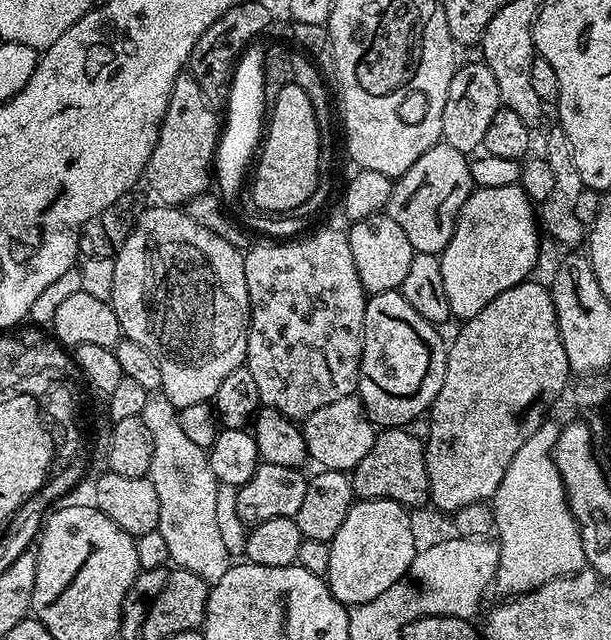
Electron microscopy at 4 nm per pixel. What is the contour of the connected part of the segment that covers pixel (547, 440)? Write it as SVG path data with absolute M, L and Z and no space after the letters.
M547 419L537 428L535 435L515 451L503 483L499 483L491 498L495 540L499 546L495 589L509 599L530 593L543 583L580 573L587 565L580 527L569 509L564 481L553 458L558 430L559 425L553 419Z

